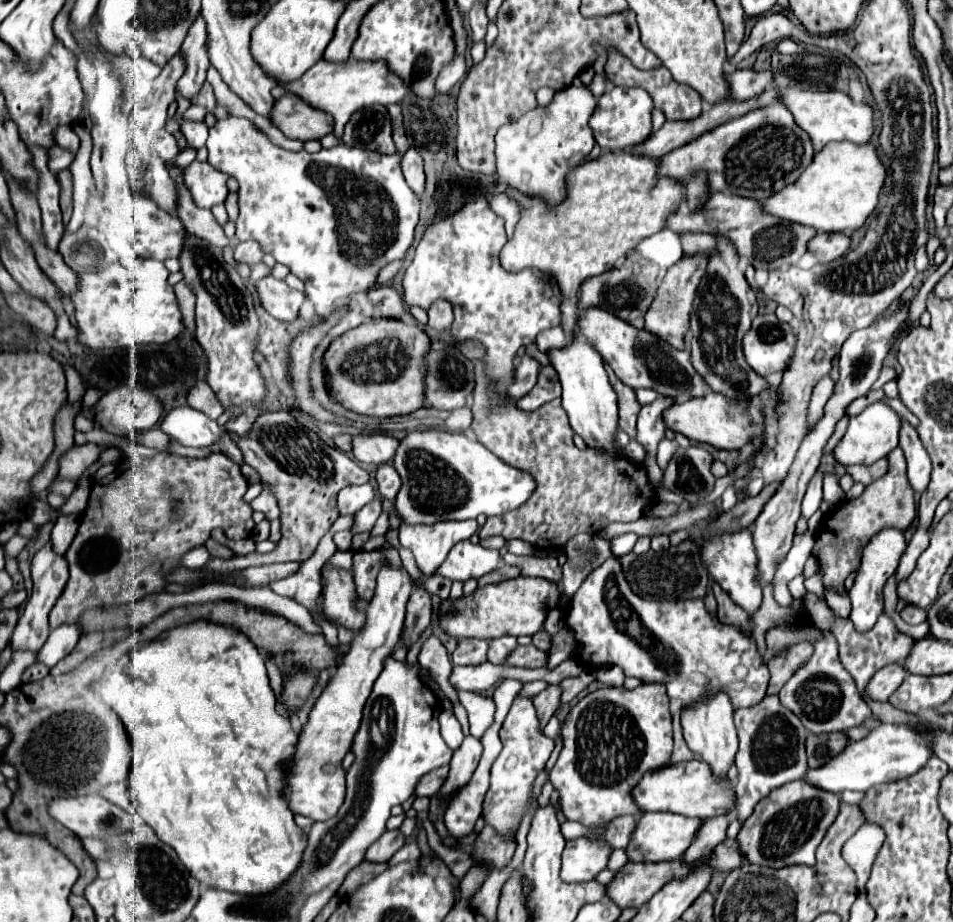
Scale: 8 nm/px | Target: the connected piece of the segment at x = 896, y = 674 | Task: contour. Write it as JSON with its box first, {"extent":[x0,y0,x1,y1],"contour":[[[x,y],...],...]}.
{"extent":[864,663,906,703],"contour":[[[900,663],[886,665],[868,681],[864,695],[874,699],[874,701],[884,703],[894,693],[894,689],[898,689],[898,685],[904,681],[904,677],[906,677],[906,671]]]}

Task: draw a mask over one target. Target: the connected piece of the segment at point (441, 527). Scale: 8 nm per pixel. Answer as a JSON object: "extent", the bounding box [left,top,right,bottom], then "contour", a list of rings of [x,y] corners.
{"extent":[398,515,478,575],"contour":[[[398,515],[398,519],[400,545],[414,553],[414,559],[424,575],[432,575],[442,565],[442,559],[446,559],[454,543],[470,539],[478,531],[476,519],[438,521],[434,525],[410,525],[402,519],[402,515]]]}

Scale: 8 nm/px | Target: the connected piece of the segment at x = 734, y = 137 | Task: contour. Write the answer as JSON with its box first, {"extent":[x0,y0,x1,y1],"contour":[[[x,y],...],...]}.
{"extent":[658,103,814,201],"contour":[[[776,103],[770,107],[760,107],[758,111],[750,111],[744,117],[724,123],[724,125],[716,127],[714,131],[690,141],[688,145],[670,151],[668,155],[662,157],[658,175],[686,181],[696,171],[706,171],[712,191],[734,193],[734,195],[762,201],[762,199],[768,199],[770,195],[778,193],[782,187],[796,183],[798,175],[802,175],[802,171],[812,163],[812,157],[814,157],[814,147],[810,143],[810,137],[806,135],[806,131],[802,131],[794,123],[794,117],[790,115],[790,111],[786,107],[782,107],[782,103]]]}

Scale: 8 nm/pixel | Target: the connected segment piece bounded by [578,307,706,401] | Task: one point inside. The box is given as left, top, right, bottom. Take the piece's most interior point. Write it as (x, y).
(639, 359)

